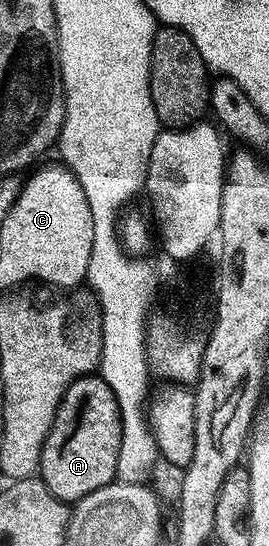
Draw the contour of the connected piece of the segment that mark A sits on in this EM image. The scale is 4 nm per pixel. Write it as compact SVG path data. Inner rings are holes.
M101 375L78 377L66 389L62 402L58 405L56 415L52 419L52 427L42 444L42 453L38 456L38 473L42 482L67 503L78 501L84 495L110 484L118 477L118 460L120 459L120 407L116 403L116 395L112 395L112 387L104 383Z

